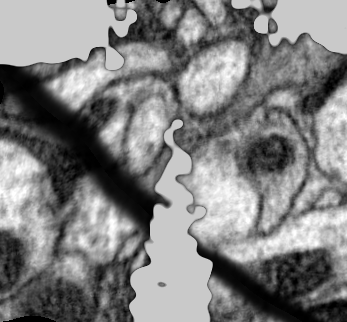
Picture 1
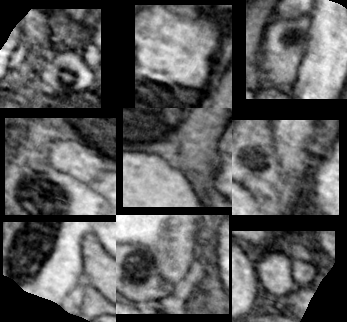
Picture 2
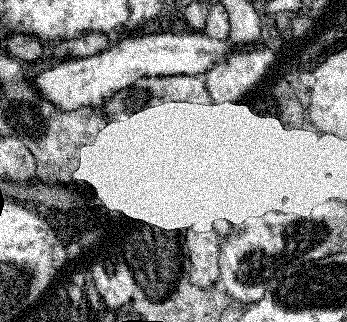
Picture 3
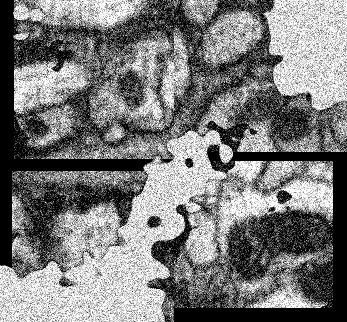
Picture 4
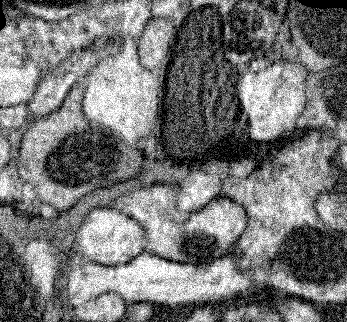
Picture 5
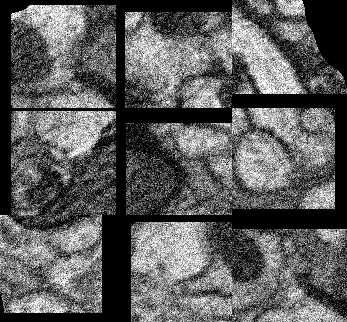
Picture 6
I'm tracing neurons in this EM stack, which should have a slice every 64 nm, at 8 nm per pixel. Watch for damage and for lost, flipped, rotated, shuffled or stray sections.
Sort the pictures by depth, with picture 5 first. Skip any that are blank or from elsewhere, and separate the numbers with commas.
5, 6, 3, 1, 2, 4

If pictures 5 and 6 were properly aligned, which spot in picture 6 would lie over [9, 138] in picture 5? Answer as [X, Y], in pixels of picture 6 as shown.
[252, 321]

